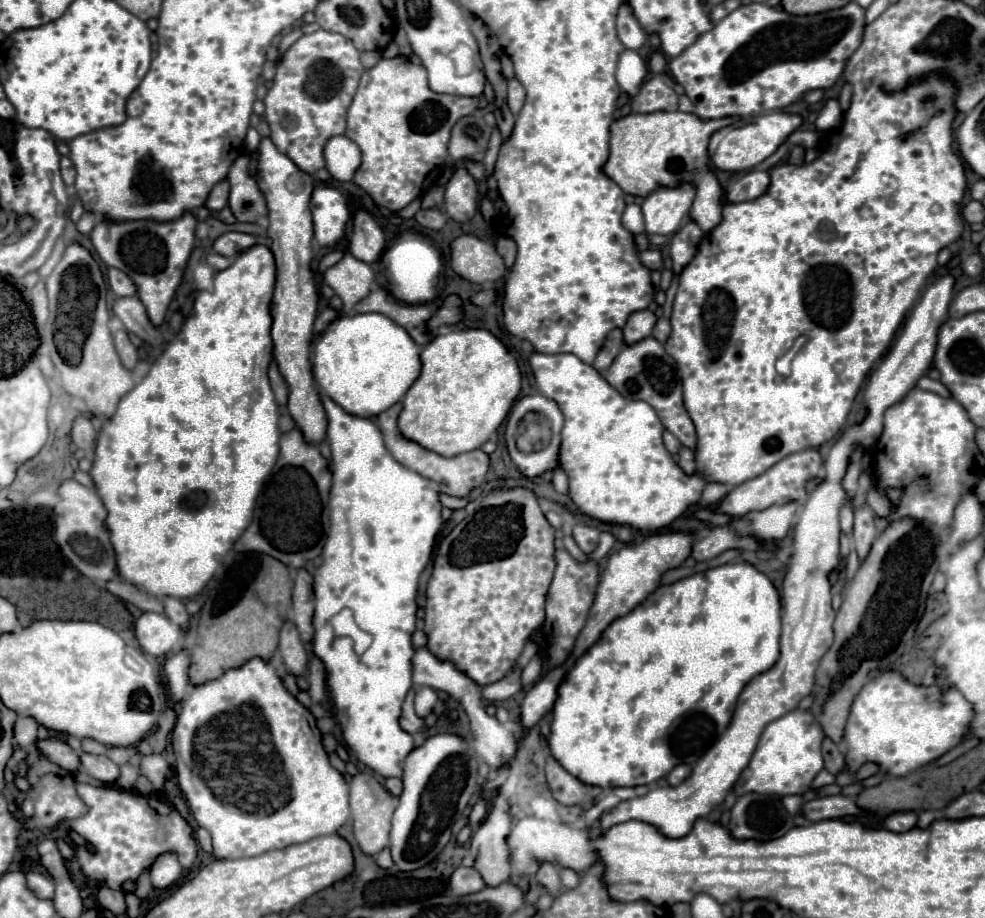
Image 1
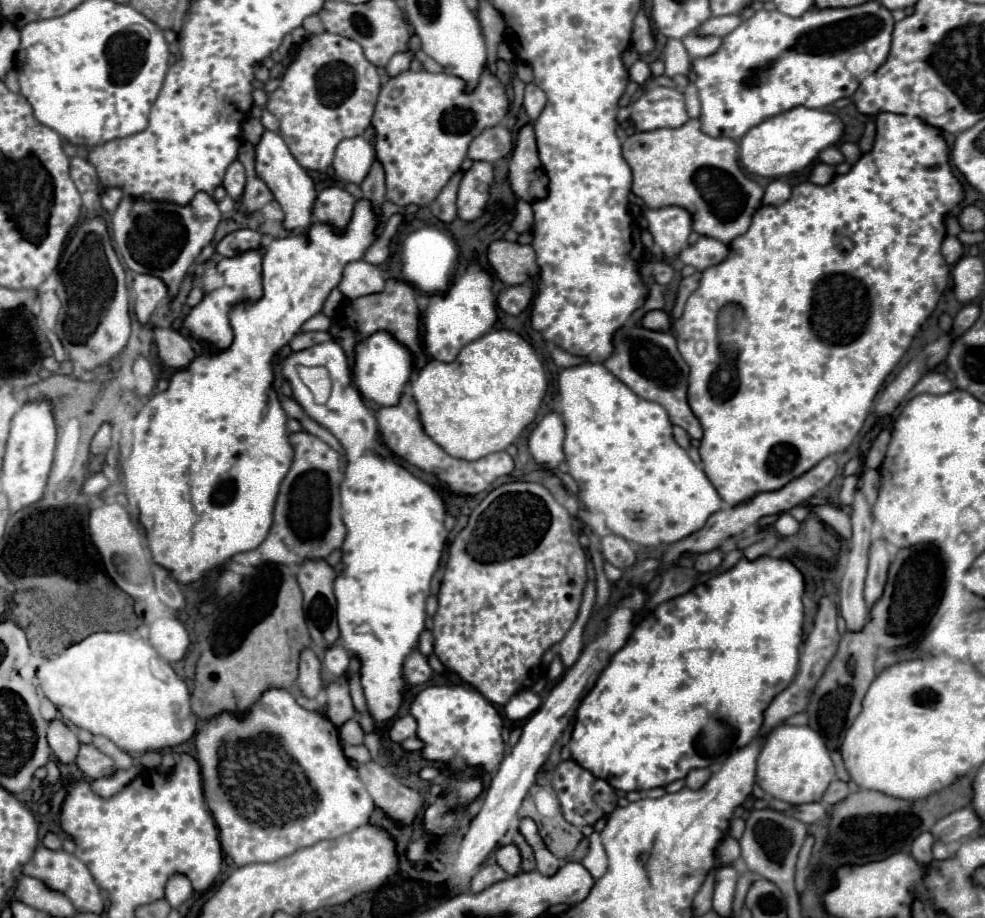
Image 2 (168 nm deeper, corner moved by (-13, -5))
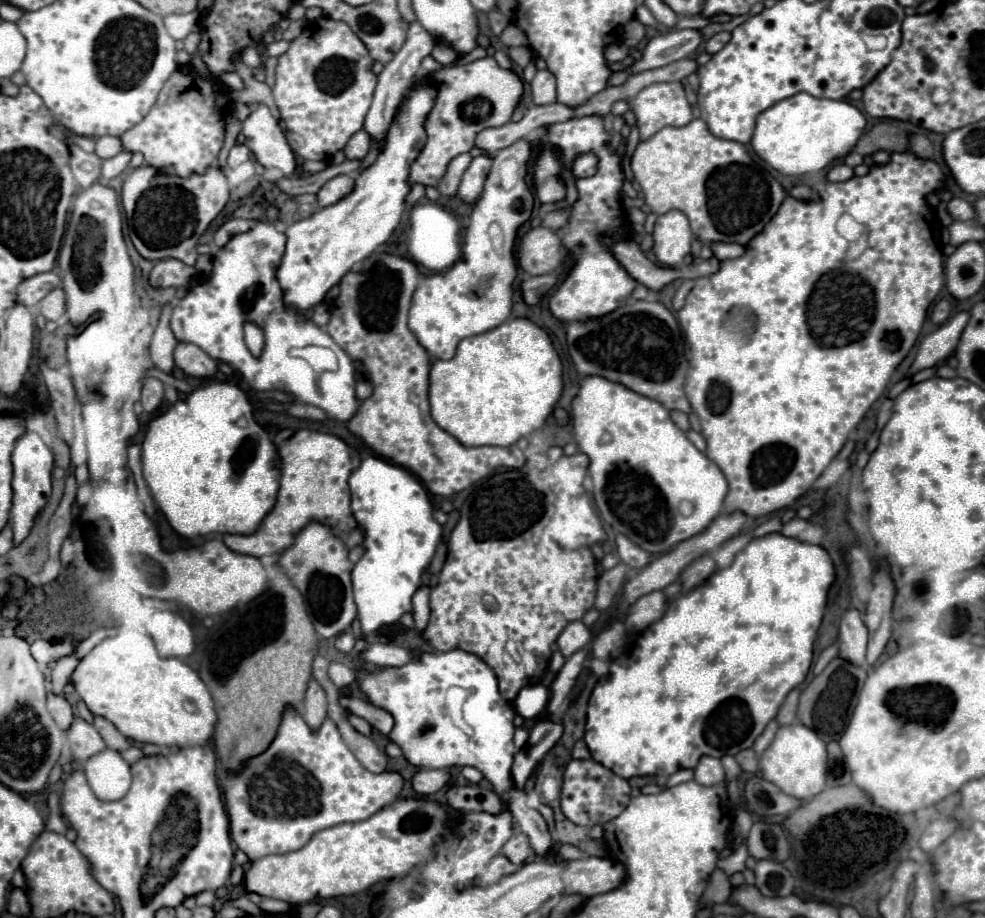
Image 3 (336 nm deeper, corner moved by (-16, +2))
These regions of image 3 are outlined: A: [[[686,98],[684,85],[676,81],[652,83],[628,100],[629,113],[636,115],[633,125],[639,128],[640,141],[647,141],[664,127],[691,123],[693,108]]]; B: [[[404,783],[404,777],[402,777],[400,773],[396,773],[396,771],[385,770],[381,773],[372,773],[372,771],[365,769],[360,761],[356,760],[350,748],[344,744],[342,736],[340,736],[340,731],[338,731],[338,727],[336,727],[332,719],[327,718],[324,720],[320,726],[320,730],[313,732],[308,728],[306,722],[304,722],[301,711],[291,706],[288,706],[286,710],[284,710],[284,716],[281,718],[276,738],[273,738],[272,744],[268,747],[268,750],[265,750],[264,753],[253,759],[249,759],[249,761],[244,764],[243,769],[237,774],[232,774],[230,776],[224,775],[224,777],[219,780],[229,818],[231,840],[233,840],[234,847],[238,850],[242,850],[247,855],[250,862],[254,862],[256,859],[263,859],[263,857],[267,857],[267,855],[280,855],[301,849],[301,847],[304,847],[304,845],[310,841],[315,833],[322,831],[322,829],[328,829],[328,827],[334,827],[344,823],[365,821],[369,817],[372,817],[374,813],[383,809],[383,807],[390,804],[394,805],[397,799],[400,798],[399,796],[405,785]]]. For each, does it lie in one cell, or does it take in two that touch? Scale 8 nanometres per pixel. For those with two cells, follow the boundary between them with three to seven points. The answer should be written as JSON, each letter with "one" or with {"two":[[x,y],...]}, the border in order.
{"A":"one","B":"one"}

